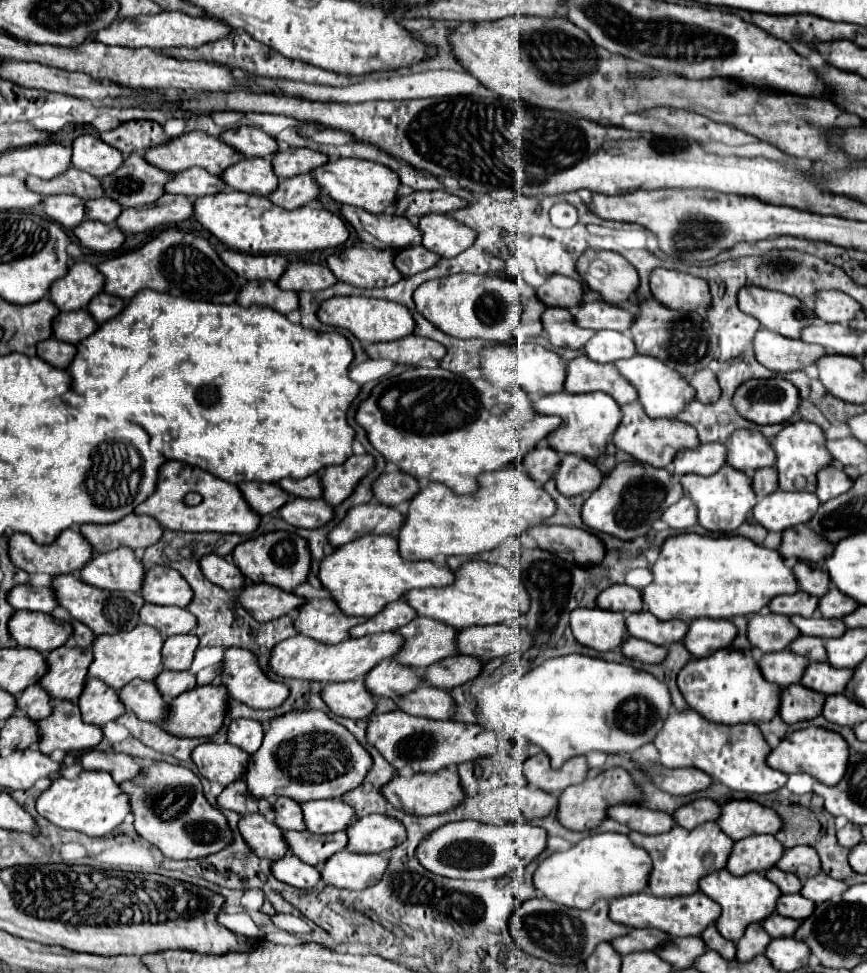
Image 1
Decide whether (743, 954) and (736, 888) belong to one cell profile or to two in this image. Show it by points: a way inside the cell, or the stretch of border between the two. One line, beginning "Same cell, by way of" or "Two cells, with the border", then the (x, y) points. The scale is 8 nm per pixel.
Two cells, with the border (736, 942), (739, 939), (741, 939), (741, 937), (745, 934), (746, 928), (750, 924), (761, 924)

